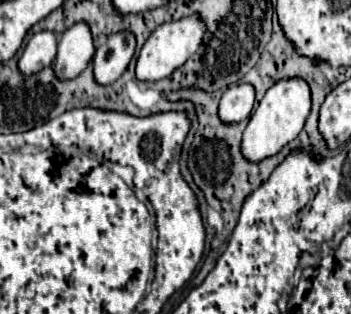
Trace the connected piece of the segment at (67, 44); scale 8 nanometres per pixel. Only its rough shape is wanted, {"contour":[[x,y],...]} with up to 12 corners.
{"contour":[[88,24],[62,34],[54,60],[60,80],[76,78],[94,56]]}

